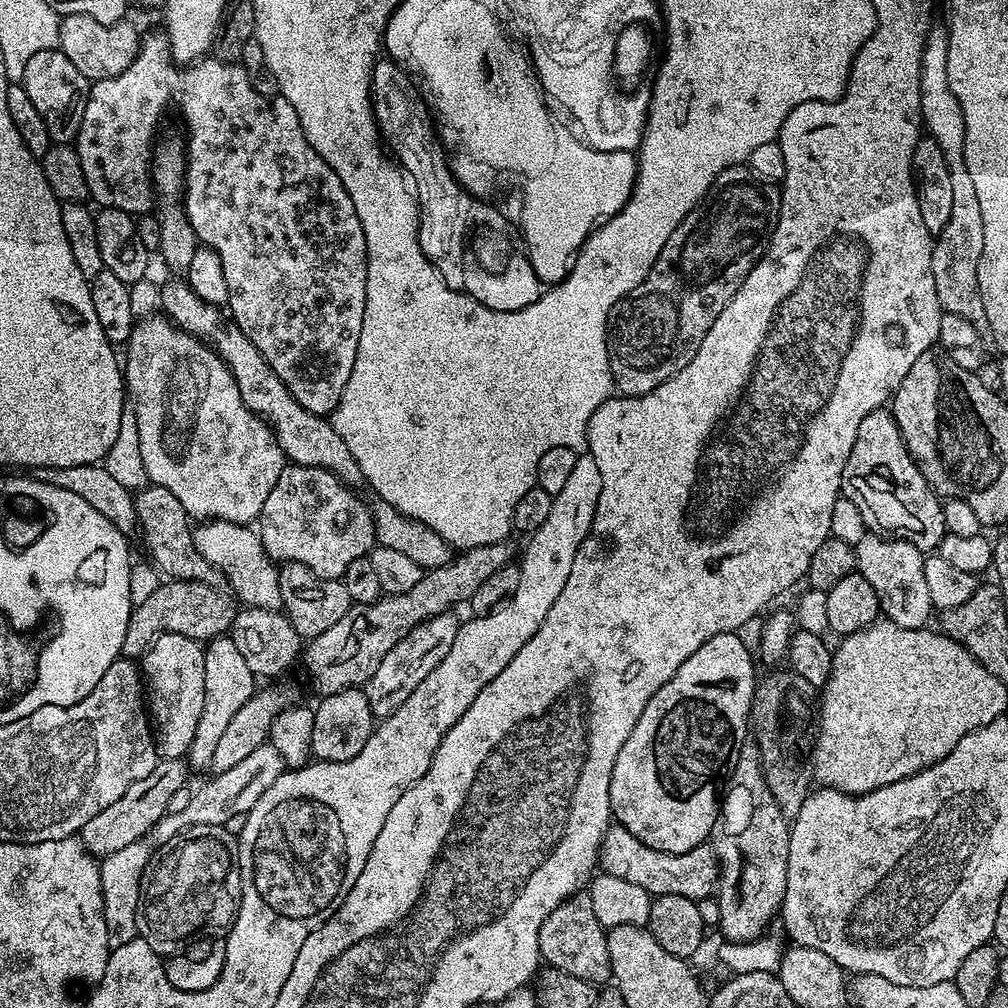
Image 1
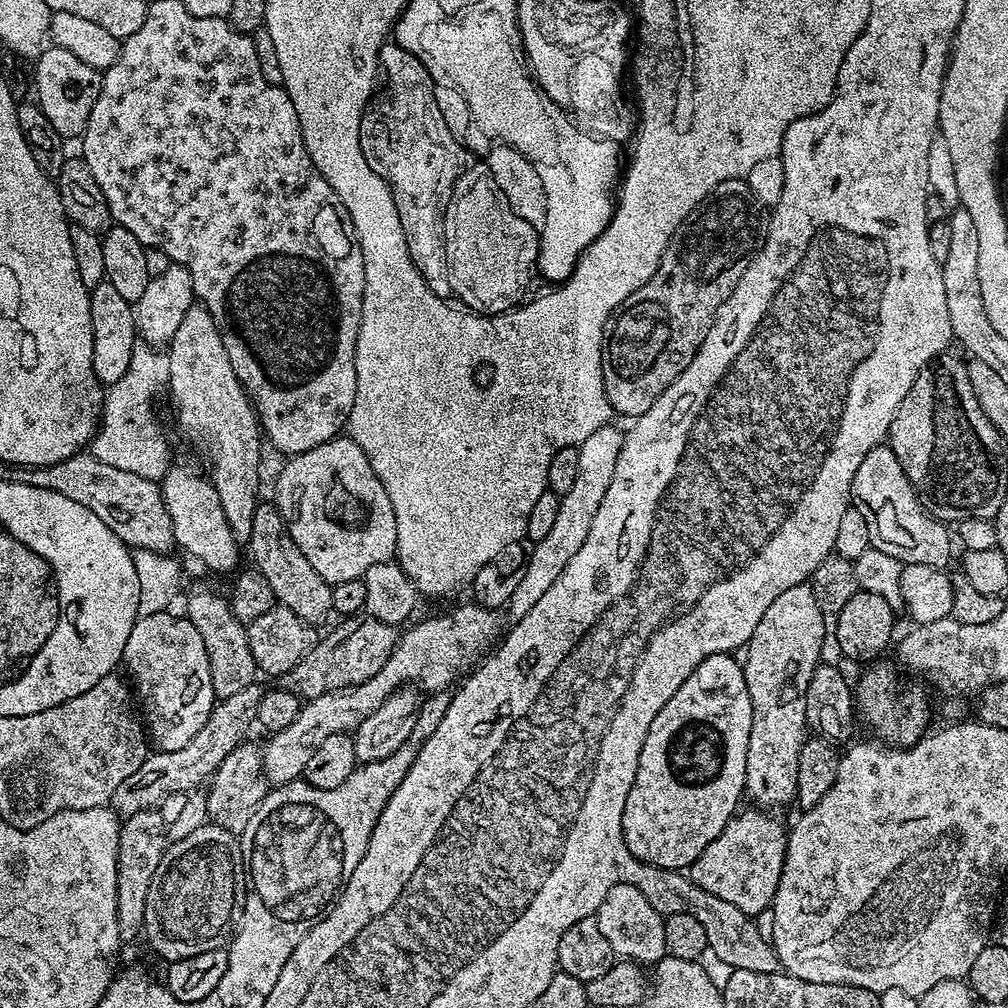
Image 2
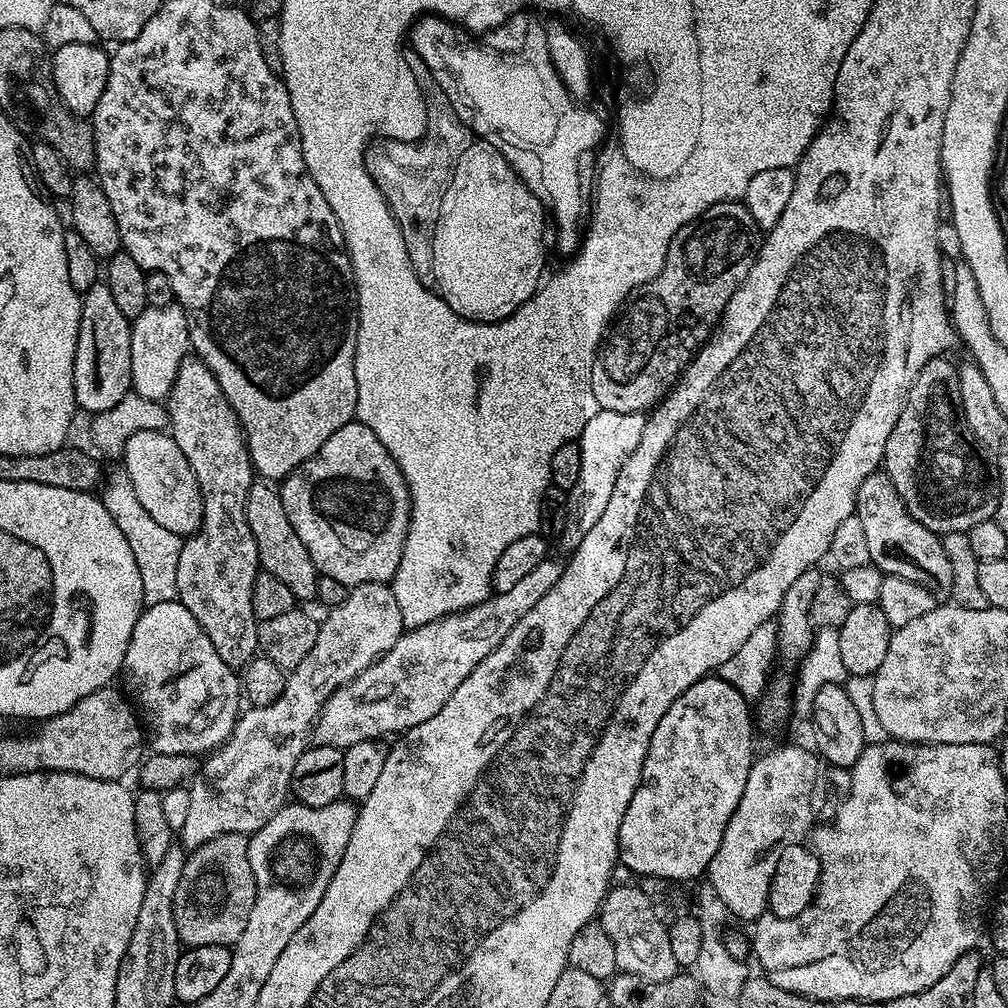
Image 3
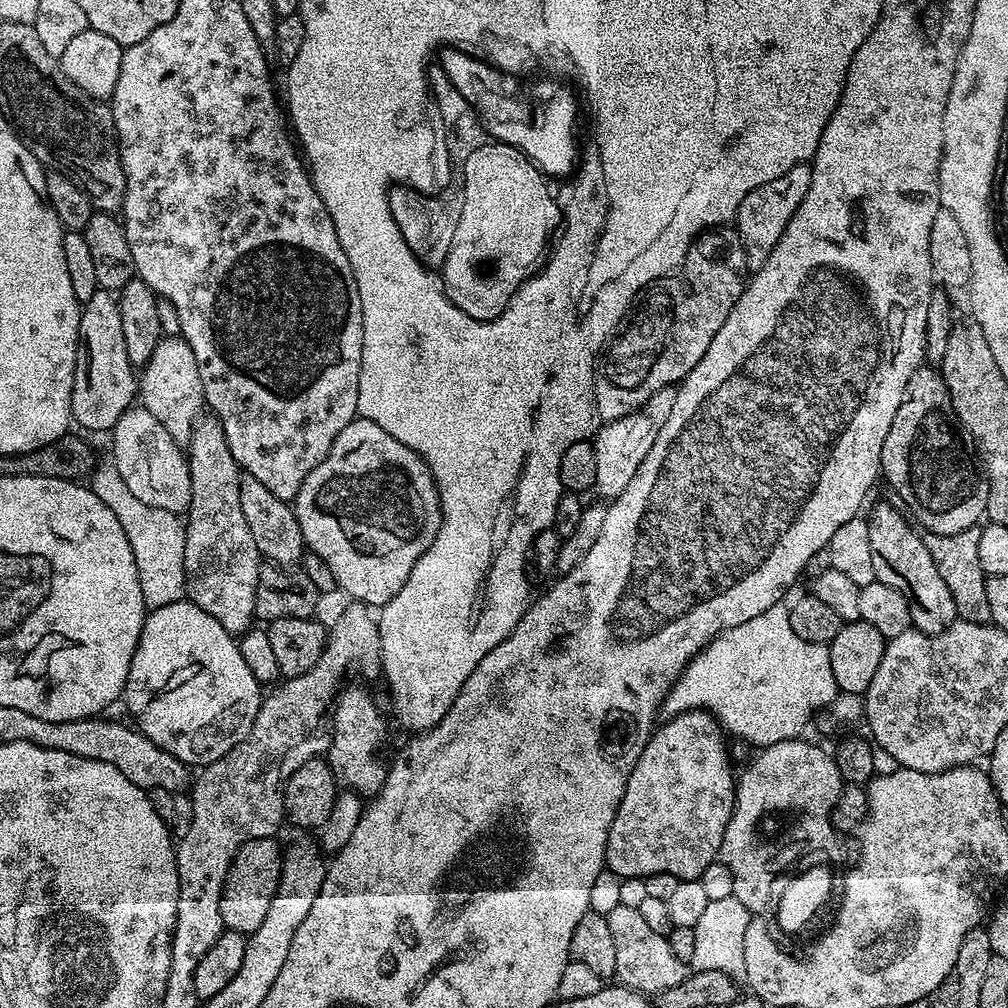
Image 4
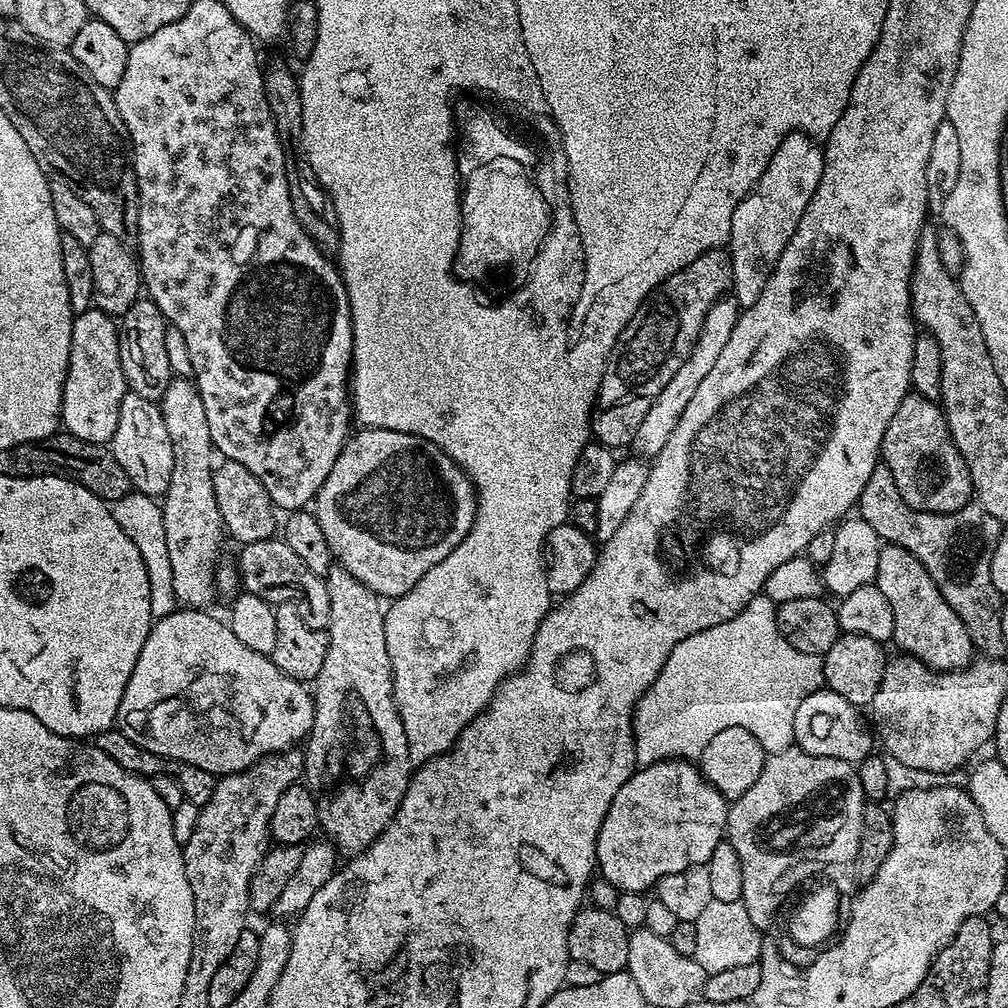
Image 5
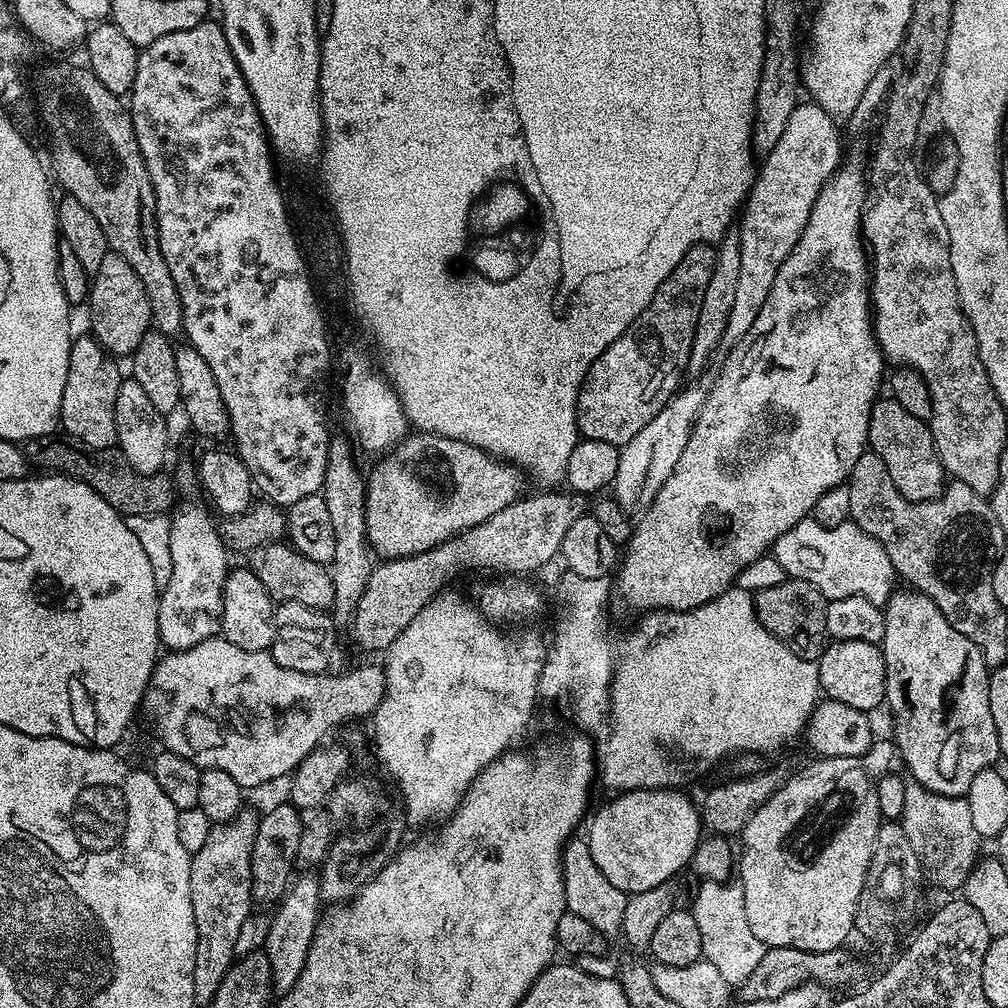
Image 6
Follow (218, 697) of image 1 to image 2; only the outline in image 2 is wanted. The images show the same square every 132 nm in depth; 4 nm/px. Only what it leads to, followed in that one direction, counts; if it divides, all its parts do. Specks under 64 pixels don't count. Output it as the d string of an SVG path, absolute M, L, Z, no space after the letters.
M196 588L188 596L186 619L202 634L206 645L206 658L210 658L210 678L214 682L217 697L238 694L246 686L254 683L258 669L254 654L250 654L248 630L241 620L232 613L232 605L227 595L219 596L212 588Z

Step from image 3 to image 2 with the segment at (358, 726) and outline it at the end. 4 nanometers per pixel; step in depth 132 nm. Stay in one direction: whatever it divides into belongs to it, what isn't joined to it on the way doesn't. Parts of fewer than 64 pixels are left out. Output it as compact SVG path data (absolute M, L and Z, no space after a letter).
M475 602L467 603L445 616L432 616L429 620L414 625L405 636L403 633L397 639L390 658L386 658L386 666L382 666L374 678L366 678L366 682L353 688L327 692L307 701L301 707L298 718L294 718L288 728L271 733L267 737L268 745L263 745L262 748L264 779L269 785L289 784L292 780L301 779L306 770L306 762L310 762L314 750L322 746L325 738L330 738L330 734L355 733L358 725L370 718L370 714L400 688L417 684L428 694L442 692L463 668L471 669L477 663L476 655L484 651L488 643L490 646L497 639L500 620L493 609L484 608Z

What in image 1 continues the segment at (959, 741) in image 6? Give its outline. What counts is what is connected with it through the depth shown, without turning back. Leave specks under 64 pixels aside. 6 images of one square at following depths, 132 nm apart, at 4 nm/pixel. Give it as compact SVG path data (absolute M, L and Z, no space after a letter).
M887 407L862 418L858 438L854 438L854 450L850 450L850 458L846 458L846 466L842 470L840 490L843 499L858 506L865 529L912 543L923 554L932 554L939 549L946 534L944 505L926 478L922 478L922 470L918 470L904 444L896 419Z

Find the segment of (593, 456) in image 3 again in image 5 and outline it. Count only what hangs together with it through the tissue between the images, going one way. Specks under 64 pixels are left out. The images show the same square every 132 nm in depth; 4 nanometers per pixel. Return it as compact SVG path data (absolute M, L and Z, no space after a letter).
M731 294L715 300L710 310L706 310L706 318L702 318L702 330L698 330L698 338L690 354L684 359L682 366L678 366L674 378L670 378L670 382L666 382L666 386L662 386L660 393L652 399L650 410L646 410L642 422L638 422L638 428L630 443L630 448L637 452L633 452L637 457L654 458L662 450L662 446L666 446L666 438L670 438L674 426L678 424L678 418L682 418L682 410L686 410L690 398L694 398L694 390L698 390L702 378L706 378L714 362L718 362L718 354L722 354L741 311L740 303Z

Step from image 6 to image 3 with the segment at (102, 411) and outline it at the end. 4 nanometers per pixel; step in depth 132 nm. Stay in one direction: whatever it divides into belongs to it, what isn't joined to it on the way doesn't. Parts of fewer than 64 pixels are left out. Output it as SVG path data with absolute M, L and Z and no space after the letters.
M98 282L83 293L80 301L80 329L78 330L78 346L74 354L74 394L76 407L81 413L95 414L102 410L110 410L110 406L118 406L122 398L129 395L132 386L130 374L130 334L132 325L122 310L118 310L116 296L110 294L107 283Z

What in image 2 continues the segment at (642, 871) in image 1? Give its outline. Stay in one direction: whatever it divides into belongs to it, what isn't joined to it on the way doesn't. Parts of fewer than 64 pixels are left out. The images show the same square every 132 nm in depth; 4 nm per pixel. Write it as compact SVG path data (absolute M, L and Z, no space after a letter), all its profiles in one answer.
M748 806L737 811L732 821L724 827L724 832L698 854L690 869L691 880L710 894L717 895L723 901L738 906L742 913L753 918L759 917L759 912L767 913L772 907L772 899L778 890L778 882L784 865L784 851L788 845L788 832L776 820L771 820L771 815L761 814L755 807Z

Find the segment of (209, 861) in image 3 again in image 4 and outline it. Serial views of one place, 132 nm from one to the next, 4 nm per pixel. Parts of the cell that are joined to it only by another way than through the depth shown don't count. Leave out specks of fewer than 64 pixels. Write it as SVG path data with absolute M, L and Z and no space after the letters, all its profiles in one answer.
M267 836L246 842L236 851L230 870L224 883L224 927L233 932L250 934L262 926L266 919L266 910L270 910L270 902L274 902L280 871L284 865L282 847L279 839Z

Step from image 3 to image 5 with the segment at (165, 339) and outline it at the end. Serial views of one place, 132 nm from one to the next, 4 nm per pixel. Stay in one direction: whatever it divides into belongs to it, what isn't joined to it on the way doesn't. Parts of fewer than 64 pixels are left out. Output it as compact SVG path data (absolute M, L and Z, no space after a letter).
M173 378L170 380L169 385L166 386L166 394L159 400L160 413L166 422L166 434L170 434L170 446L174 446L174 471L170 474L170 486L164 491L162 497L162 507L164 513L162 514L162 522L166 526L166 550L170 553L170 570L174 570L174 598L177 605L186 608L199 608L201 610L209 607L208 603L211 602L212 596L217 595L216 590L216 569L218 559L216 555L220 552L220 536L225 535L224 523L220 517L218 510L218 502L214 498L214 478L212 477L214 471L214 449L212 446L212 439L210 438L210 425L206 422L206 406L202 406L202 398L198 394L195 383L188 378Z

